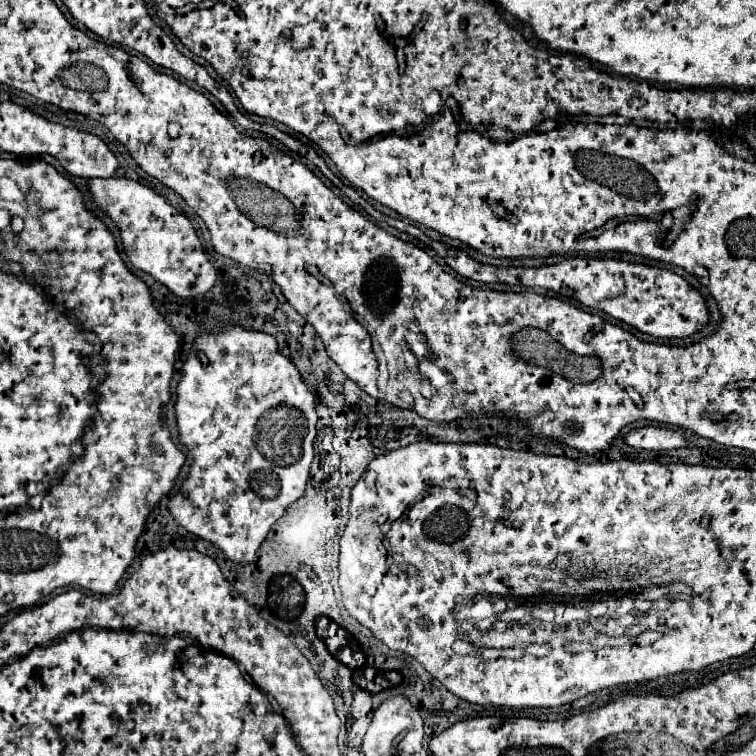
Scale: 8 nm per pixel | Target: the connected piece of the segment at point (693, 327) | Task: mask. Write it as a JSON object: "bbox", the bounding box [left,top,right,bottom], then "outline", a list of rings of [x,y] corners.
{"bbox":[446,253,710,339],"outline":[[[460,253],[456,257],[446,257],[448,267],[466,279],[478,283],[508,283],[522,287],[542,287],[556,291],[564,297],[576,299],[590,309],[604,311],[614,319],[628,323],[630,327],[648,333],[656,339],[686,339],[692,337],[700,327],[710,321],[708,305],[704,295],[694,289],[684,277],[676,275],[670,269],[648,267],[626,263],[618,259],[584,259],[584,257],[566,257],[556,265],[548,267],[492,267],[482,265],[476,259]]]}

